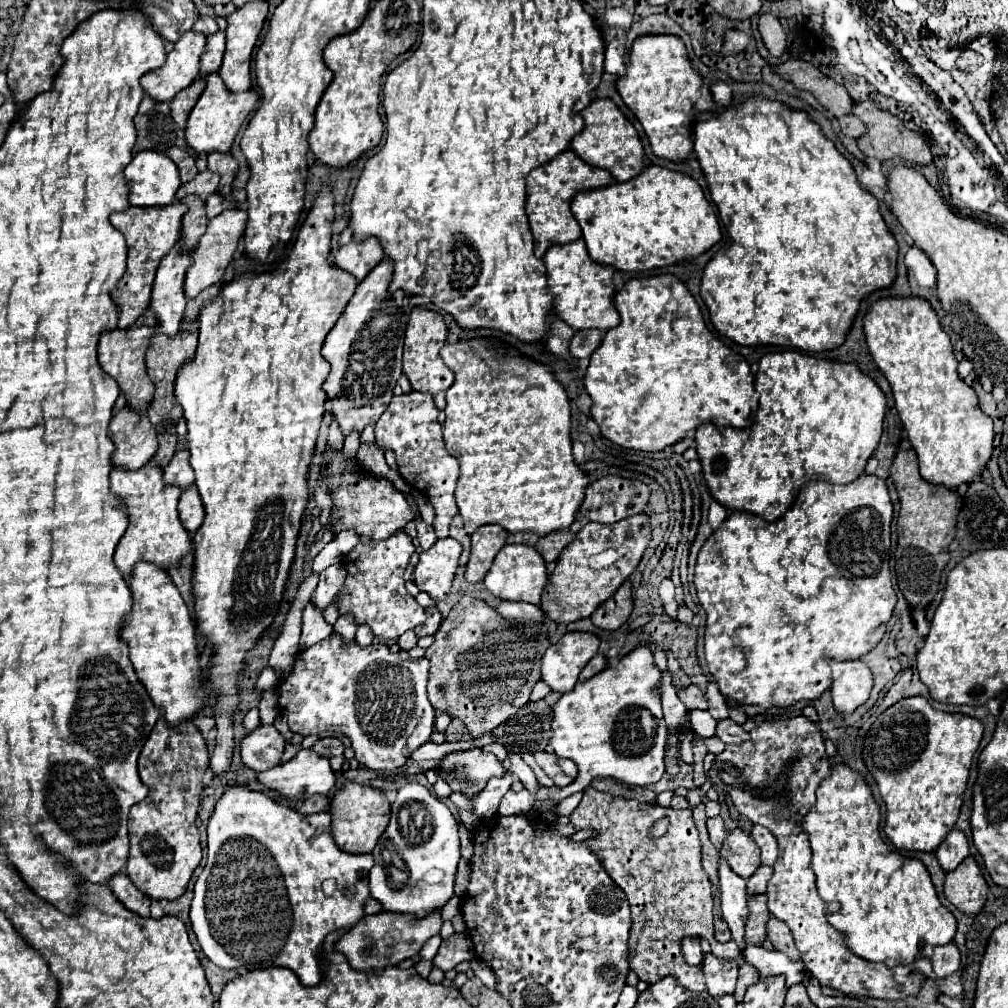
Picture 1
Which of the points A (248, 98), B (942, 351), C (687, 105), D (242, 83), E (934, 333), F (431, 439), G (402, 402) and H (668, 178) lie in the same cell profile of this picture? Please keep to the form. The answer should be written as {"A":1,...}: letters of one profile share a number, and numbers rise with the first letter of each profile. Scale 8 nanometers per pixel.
{"A":1,"B":2,"C":3,"D":4,"E":2,"F":5,"G":5,"H":6}

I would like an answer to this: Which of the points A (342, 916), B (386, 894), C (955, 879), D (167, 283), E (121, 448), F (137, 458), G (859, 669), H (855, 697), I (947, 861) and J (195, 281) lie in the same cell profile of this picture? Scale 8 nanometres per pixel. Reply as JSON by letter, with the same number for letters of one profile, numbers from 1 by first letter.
{"A":1,"B":2,"C":3,"D":4,"E":5,"F":5,"G":6,"H":6,"I":7,"J":8}

